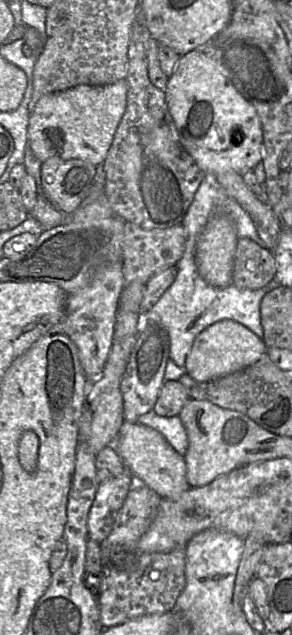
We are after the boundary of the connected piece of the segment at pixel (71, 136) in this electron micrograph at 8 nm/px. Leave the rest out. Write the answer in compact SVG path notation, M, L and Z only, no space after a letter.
M127 79L108 85L82 84L42 96L30 115L28 145L39 161L58 157L81 159L96 167L103 165L115 133L126 111Z

